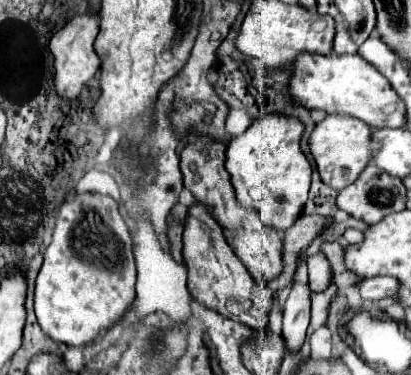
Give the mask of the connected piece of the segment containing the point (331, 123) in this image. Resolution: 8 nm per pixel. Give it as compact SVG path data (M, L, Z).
M327 116L325 120L317 122L315 130L309 136L309 150L313 154L321 180L337 190L351 184L351 180L357 180L359 172L363 172L363 168L371 162L371 152L375 152L375 148L379 148L379 144L371 140L371 128L363 120L353 116Z

